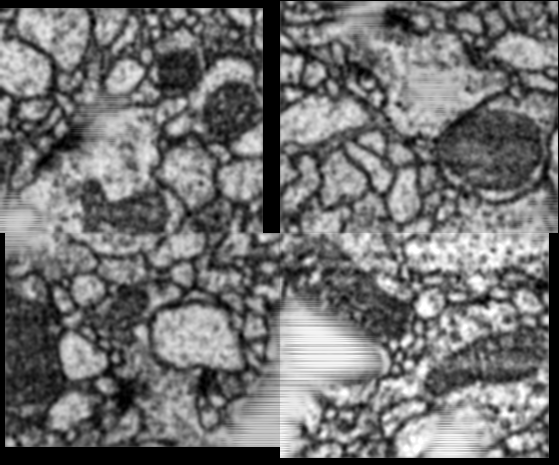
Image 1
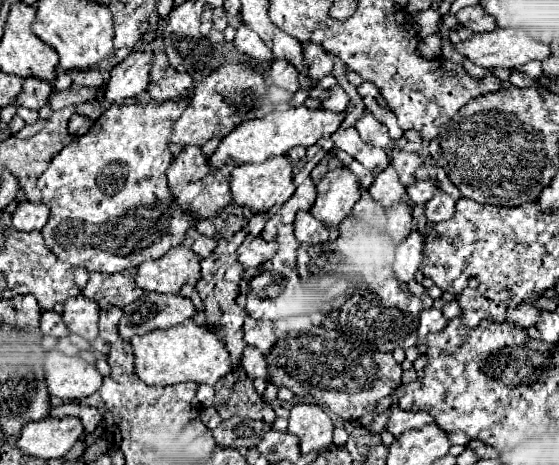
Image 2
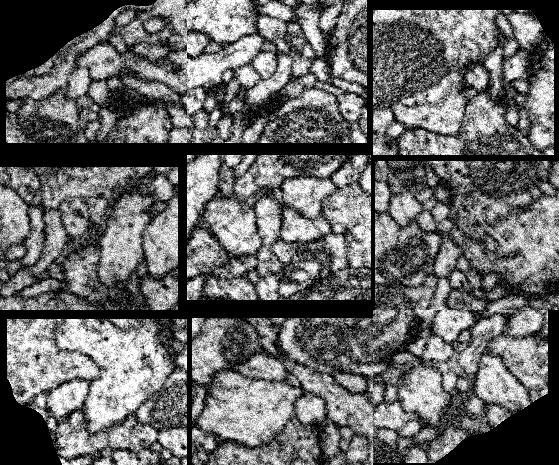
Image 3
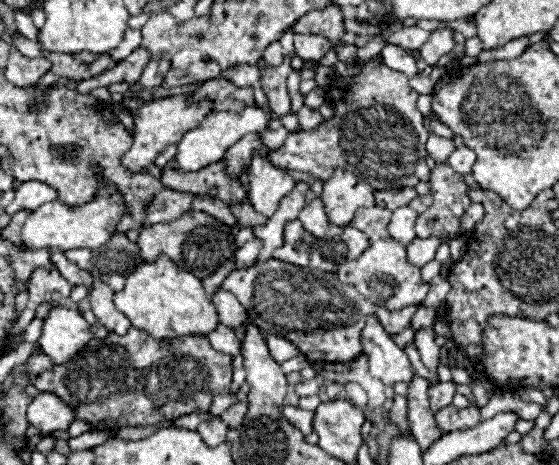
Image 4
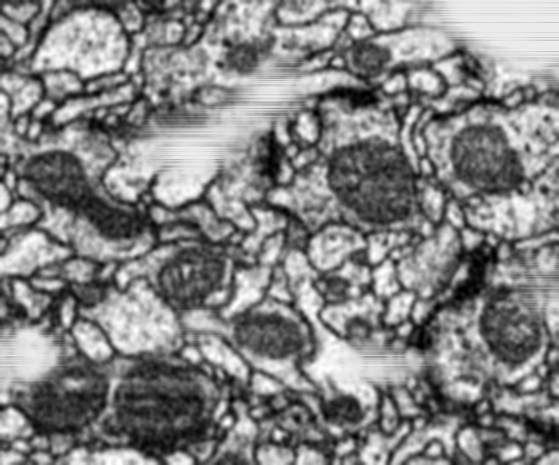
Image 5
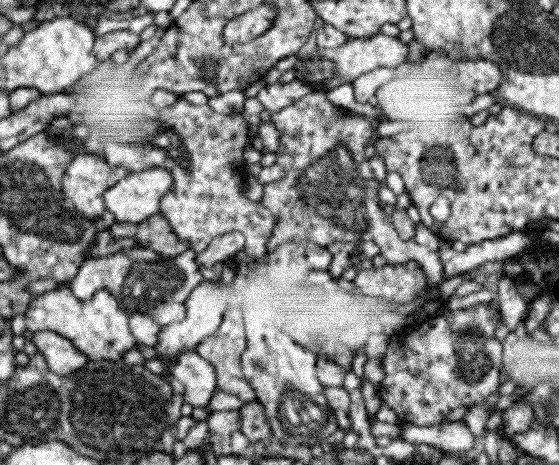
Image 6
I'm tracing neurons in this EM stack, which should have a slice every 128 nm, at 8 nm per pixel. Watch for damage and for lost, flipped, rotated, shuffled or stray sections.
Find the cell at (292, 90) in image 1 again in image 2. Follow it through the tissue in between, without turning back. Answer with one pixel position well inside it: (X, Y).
(277, 96)

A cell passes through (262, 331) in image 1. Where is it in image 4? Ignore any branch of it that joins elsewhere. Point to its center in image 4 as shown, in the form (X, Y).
(281, 350)

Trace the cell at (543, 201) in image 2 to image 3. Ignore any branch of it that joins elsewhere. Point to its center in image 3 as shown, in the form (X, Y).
(478, 77)

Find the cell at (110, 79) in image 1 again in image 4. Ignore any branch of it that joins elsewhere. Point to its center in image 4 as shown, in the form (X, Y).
(130, 70)

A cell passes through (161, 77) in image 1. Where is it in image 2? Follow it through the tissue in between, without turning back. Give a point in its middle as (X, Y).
(187, 50)

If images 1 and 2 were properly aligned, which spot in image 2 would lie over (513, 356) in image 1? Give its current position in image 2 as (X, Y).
(523, 363)

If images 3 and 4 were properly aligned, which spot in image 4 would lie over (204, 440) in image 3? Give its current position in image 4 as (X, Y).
(124, 310)

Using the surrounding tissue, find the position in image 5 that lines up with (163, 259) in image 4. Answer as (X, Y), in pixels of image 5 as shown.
(147, 285)

